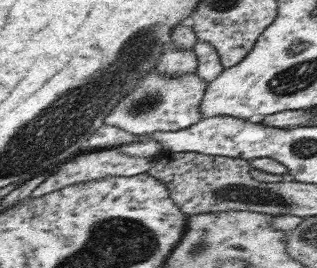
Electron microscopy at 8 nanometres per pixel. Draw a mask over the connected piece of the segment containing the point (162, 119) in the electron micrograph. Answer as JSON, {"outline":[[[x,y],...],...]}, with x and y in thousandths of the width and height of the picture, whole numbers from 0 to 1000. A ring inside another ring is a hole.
{"outline":[[[489,257],[464,287],[438,295],[435,317],[388,377],[350,410],[325,466],[382,474],[420,504],[457,504],[495,489],[565,489],[612,470],[640,444],[637,381],[650,354],[650,299],[618,272],[539,284],[502,276]]]}

